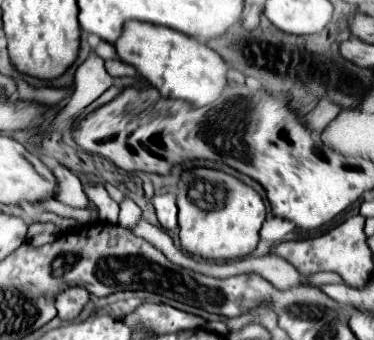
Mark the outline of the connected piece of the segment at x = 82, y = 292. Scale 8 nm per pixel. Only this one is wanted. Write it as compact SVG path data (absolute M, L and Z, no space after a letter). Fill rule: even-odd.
M70 287L66 291L62 291L58 297L56 297L56 309L58 309L58 317L62 321L74 321L82 307L88 303L90 295L86 289L82 287Z

